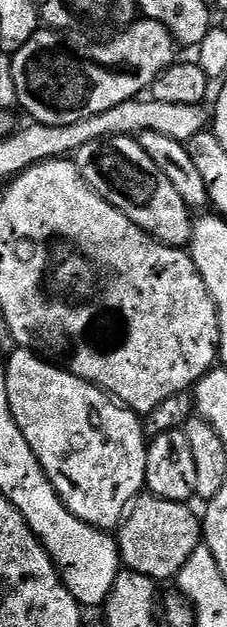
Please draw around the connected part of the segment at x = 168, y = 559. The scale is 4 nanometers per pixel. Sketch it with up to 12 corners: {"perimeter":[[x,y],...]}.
{"perimeter":[[140,494],[117,531],[122,566],[174,580],[204,542],[187,503]]}

